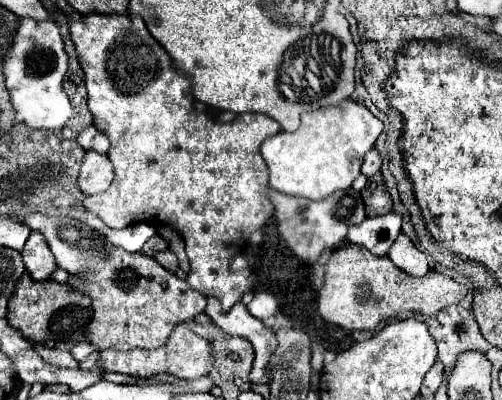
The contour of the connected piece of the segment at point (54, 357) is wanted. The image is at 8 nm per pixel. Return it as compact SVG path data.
M34 342L34 350L40 354L40 358L52 366L62 366L62 368L78 368L78 362L68 350L48 350L42 342Z

